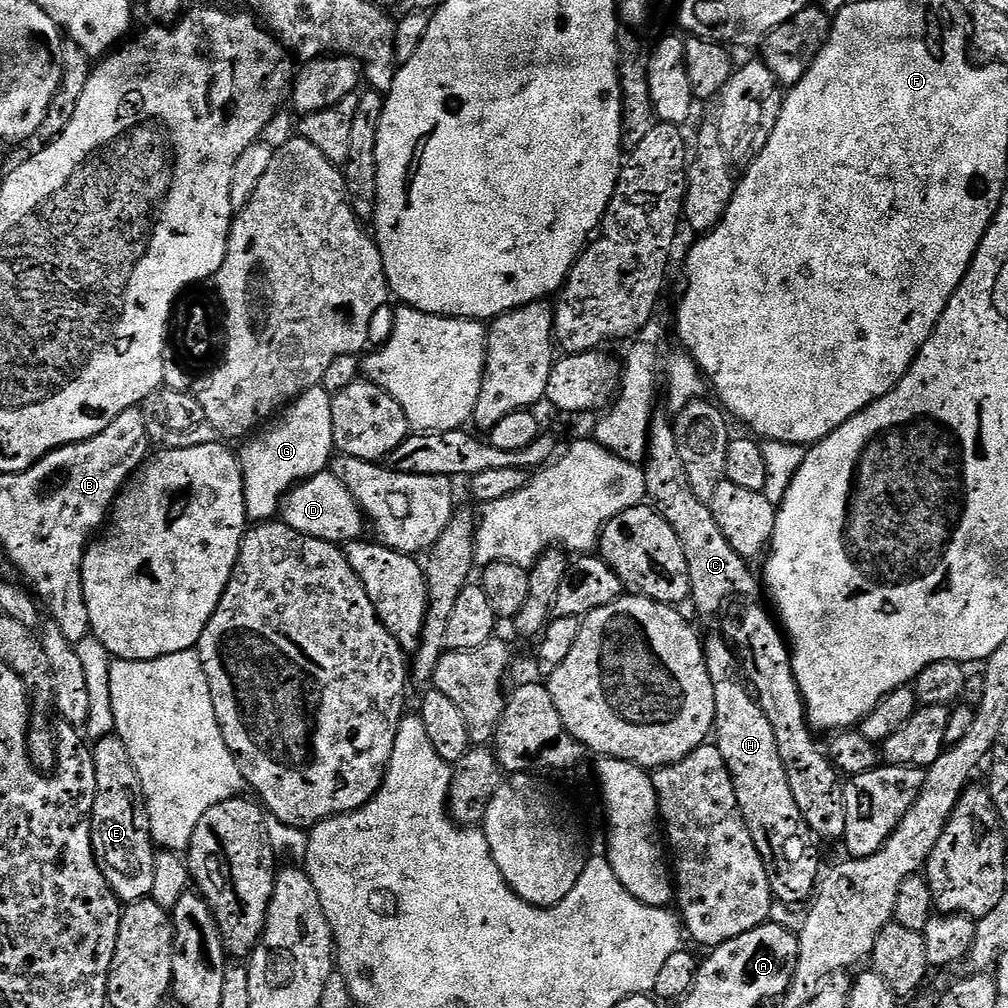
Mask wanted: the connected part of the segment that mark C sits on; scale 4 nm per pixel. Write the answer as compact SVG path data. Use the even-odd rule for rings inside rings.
M661 418L653 420L649 432L644 477L648 487L647 499L660 516L666 518L670 526L674 526L674 534L678 534L686 550L692 579L690 604L691 607L696 607L697 614L716 616L727 606L731 596L754 595L760 584L748 565L751 563L740 556L738 550L730 546L730 542L726 542L726 534L722 534L711 507L694 494L690 478L686 478L686 466L682 466L682 458L678 454L675 427Z

